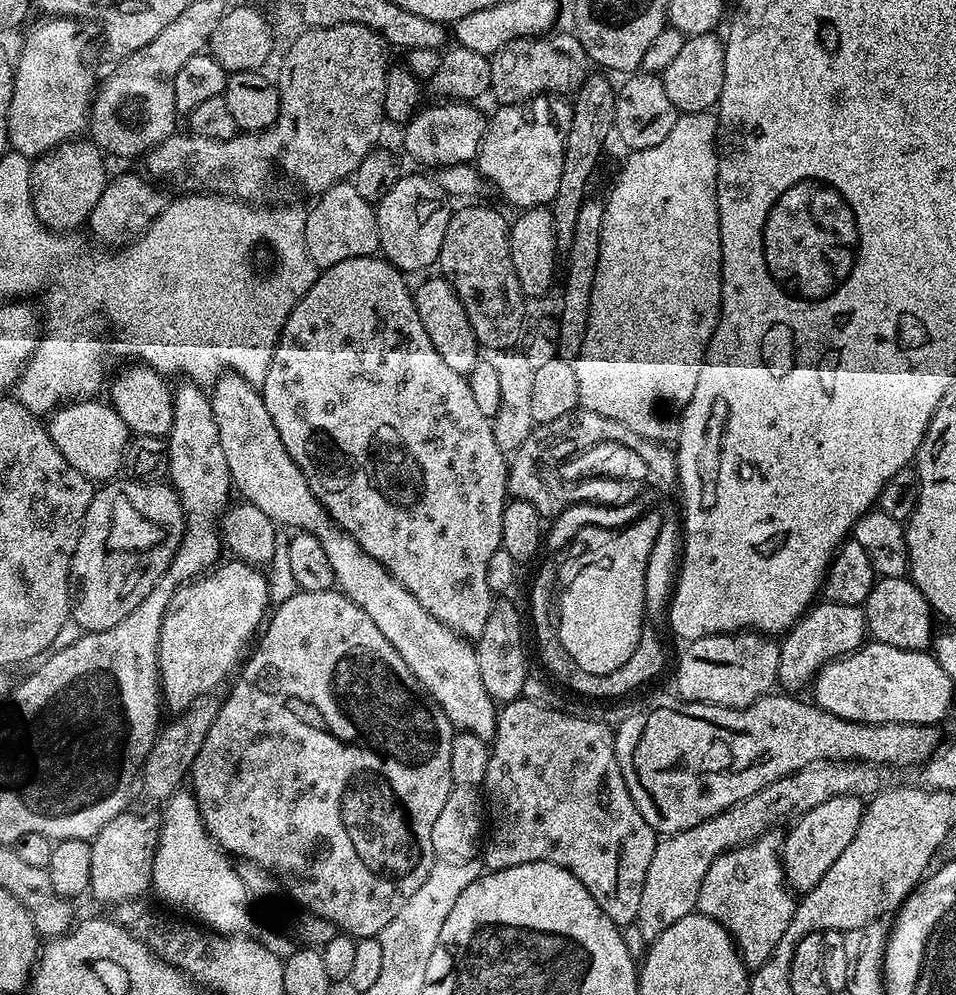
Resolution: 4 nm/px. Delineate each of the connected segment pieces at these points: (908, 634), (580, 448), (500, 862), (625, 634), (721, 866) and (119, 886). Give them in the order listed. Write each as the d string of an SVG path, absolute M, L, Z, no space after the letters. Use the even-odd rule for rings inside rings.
M879 577L866 602L862 605L868 623L868 636L875 643L898 646L902 650L925 651L933 643L932 620L934 613L931 605L918 590L918 586L908 578Z
M577 407L568 414L562 414L554 422L537 424L526 441L516 452L511 453L508 468L508 492L515 500L528 501L538 510L541 519L553 520L571 505L602 502L615 492L617 483L612 480L592 480L589 482L566 482L559 474L559 467L565 458L584 452L596 444L619 441L635 453L640 454L648 463L651 479L657 485L675 485L678 480L676 453L667 443L647 440L642 434L622 426L615 418L606 418L606 414L594 414L594 410Z
M521 698L507 701L499 709L496 717L496 734L490 741L488 769L482 785L482 796L486 801L486 816L490 823L486 828L486 839L482 844L482 859L485 869L497 872L503 868L513 868L519 864L534 862L550 862L554 866L562 866L567 872L572 872L588 893L598 902L598 906L618 926L635 925L638 918L638 906L642 902L642 886L646 882L646 870L650 870L650 858L654 858L658 833L648 825L646 818L638 814L638 806L630 798L630 790L626 790L626 778L620 773L620 763L616 757L616 737L613 729L607 724L590 721L586 718L576 718L565 715L563 711L543 709L534 706L533 702Z
M643 511L640 516L637 517L631 523L625 524L608 541L605 542L601 548L596 548L588 556L588 561L577 570L572 576L572 581L564 588L564 593L559 593L558 596L558 627L562 646L566 646L566 654L570 654L570 658L574 658L574 662L578 662L578 666L582 670L586 670L590 674L595 676L605 676L610 674L614 670L618 670L626 662L626 658L630 658L630 654L634 654L634 650L638 646L640 641L640 633L644 631L646 627L646 615L644 611L644 595L646 594L646 566L650 559L650 552L654 547L654 542L657 541L658 532L662 529L662 524L665 517L658 514L659 511Z
M766 832L750 844L723 852L706 872L696 903L699 915L709 916L729 932L745 965L752 970L761 968L774 954L798 903L784 875L782 836L778 833Z
M125 810L118 818L110 818L90 843L90 892L104 904L119 906L135 901L149 891L152 883L154 854L160 844L162 816L156 812L132 812Z

